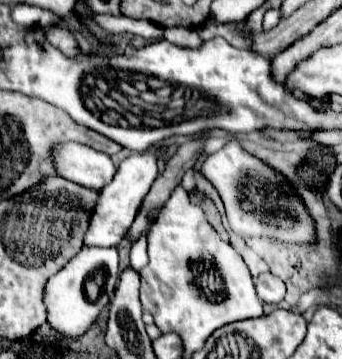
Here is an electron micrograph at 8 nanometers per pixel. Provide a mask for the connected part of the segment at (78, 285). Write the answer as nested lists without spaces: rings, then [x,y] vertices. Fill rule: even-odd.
[[[83,248],[45,284],[43,304],[47,310],[47,324],[65,338],[81,338],[95,326],[101,310],[109,304],[109,296],[115,290],[117,278],[119,278],[119,256],[115,248]],[[99,272],[103,272],[103,284],[99,288],[99,296],[89,298],[85,290],[85,282]]]

